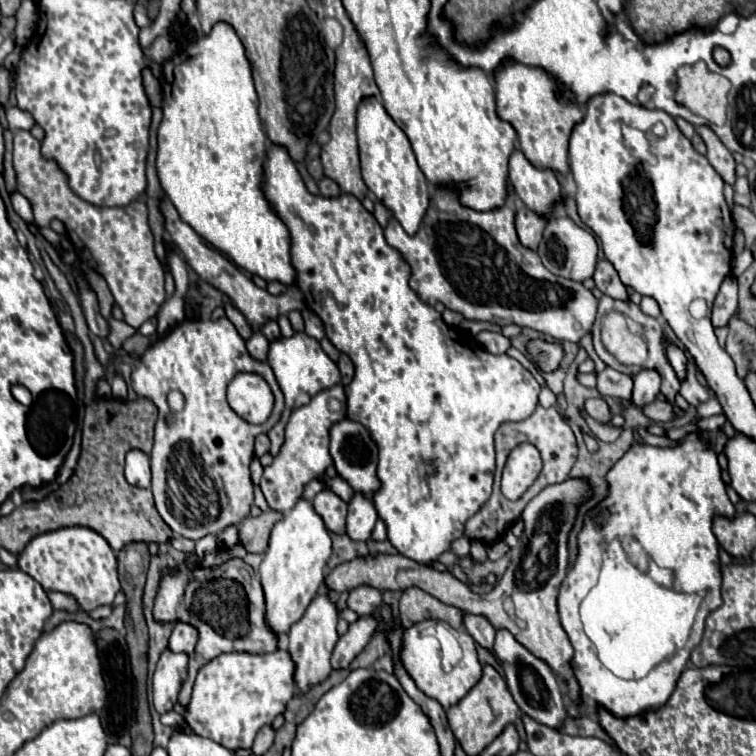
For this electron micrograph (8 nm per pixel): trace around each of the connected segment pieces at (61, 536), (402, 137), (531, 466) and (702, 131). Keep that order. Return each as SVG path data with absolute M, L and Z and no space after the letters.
M67 526L31 538L25 550L17 556L17 566L33 576L47 592L55 590L75 596L85 612L99 604L111 604L121 590L113 548L101 538L101 534L87 526Z
M367 96L357 108L357 140L365 186L393 212L407 234L415 234L429 206L429 182L417 166L407 134L393 122L379 98Z
M529 444L515 448L509 454L507 464L503 468L503 478L501 478L503 496L509 500L521 498L525 494L525 490L535 482L539 472L541 472L539 452L533 450L533 446L529 446Z
M697 126L697 134L703 138L707 146L707 160L717 170L717 174L729 182L735 184L735 160L731 152L723 146L723 142L717 138L717 134L709 126Z

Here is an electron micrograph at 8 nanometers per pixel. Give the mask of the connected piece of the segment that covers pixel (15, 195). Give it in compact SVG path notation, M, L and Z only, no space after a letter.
M13 190L13 192L11 192L11 204L13 204L15 212L17 212L17 214L27 222L27 224L35 224L31 204L29 204L29 200L27 200L21 192L17 192L17 190Z

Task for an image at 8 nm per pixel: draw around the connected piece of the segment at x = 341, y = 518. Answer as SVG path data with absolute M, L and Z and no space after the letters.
M321 490L313 498L313 508L317 510L317 514L321 516L321 520L325 522L325 526L331 532L335 532L335 534L343 534L345 532L347 502L343 502L337 494L333 494L331 490Z

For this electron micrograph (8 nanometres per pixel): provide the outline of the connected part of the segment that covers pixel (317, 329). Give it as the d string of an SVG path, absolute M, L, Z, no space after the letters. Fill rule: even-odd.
M303 310L303 320L305 320L305 332L311 336L311 338L317 338L321 340L325 336L325 330L323 330L323 322L319 320L319 316L311 310Z

